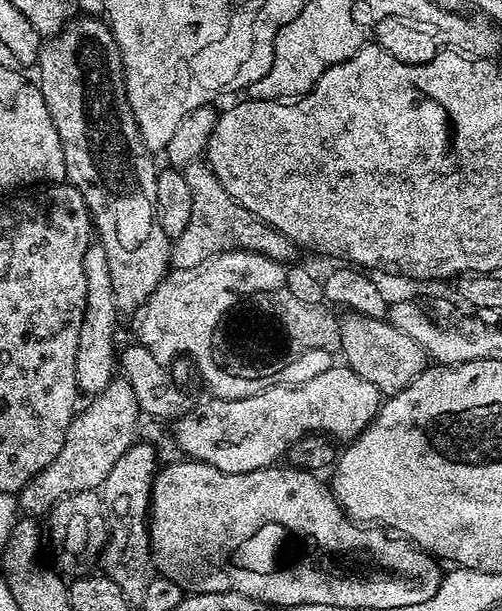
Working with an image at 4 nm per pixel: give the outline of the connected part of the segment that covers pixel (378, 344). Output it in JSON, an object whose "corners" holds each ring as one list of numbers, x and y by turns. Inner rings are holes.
{"corners":[[346,314,340,320,341,355,347,367,379,389,382,396,388,397,401,392,415,377,429,365,426,351,415,339,382,318]]}

